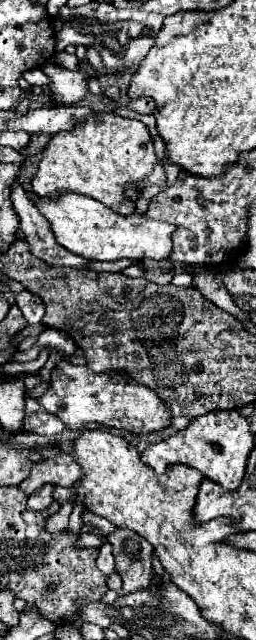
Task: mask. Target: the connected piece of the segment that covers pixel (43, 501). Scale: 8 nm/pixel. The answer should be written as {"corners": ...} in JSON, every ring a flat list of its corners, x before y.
{"corners":[[42,485,40,489,36,489,32,495,28,497,28,509,34,507,34,511,38,509,46,509,50,507,50,503,54,501,54,489,56,485]]}

